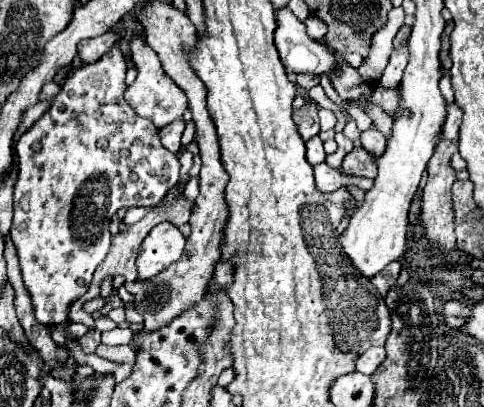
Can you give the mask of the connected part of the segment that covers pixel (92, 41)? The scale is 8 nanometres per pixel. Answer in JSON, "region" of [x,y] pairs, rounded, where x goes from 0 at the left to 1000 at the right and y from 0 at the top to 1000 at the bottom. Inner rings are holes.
{"region":[[[219,79],[211,88],[198,88],[198,93],[182,93],[182,98],[169,98],[161,108],[161,138],[169,147],[169,157],[190,157],[198,147],[207,147],[207,138],[215,128],[223,128],[236,108],[240,108],[244,88],[240,79]]]}

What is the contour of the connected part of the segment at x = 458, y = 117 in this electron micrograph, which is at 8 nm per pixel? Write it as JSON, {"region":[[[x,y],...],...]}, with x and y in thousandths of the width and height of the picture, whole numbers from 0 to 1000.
{"region":[[[934,256],[926,260],[926,285],[921,285],[921,300],[917,300],[917,319],[913,319],[913,334],[921,344],[946,344],[946,314],[950,314],[950,300],[955,300],[955,270]]]}

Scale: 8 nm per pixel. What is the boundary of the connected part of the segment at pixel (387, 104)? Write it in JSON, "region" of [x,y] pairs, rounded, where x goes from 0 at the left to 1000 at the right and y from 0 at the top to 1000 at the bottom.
{"region":[[[769,201],[769,236],[760,236],[760,246],[810,290],[818,290],[818,280],[835,285],[835,265],[826,265],[826,216],[785,216],[785,201]]]}

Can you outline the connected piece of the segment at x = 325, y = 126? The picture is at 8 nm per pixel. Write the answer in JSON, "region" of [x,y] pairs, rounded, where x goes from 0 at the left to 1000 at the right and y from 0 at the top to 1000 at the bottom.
{"region":[[[661,265],[661,275],[657,275],[657,280],[661,280],[661,310],[665,310],[665,319],[669,319],[669,324],[694,310],[694,280],[690,280],[686,270]]]}

